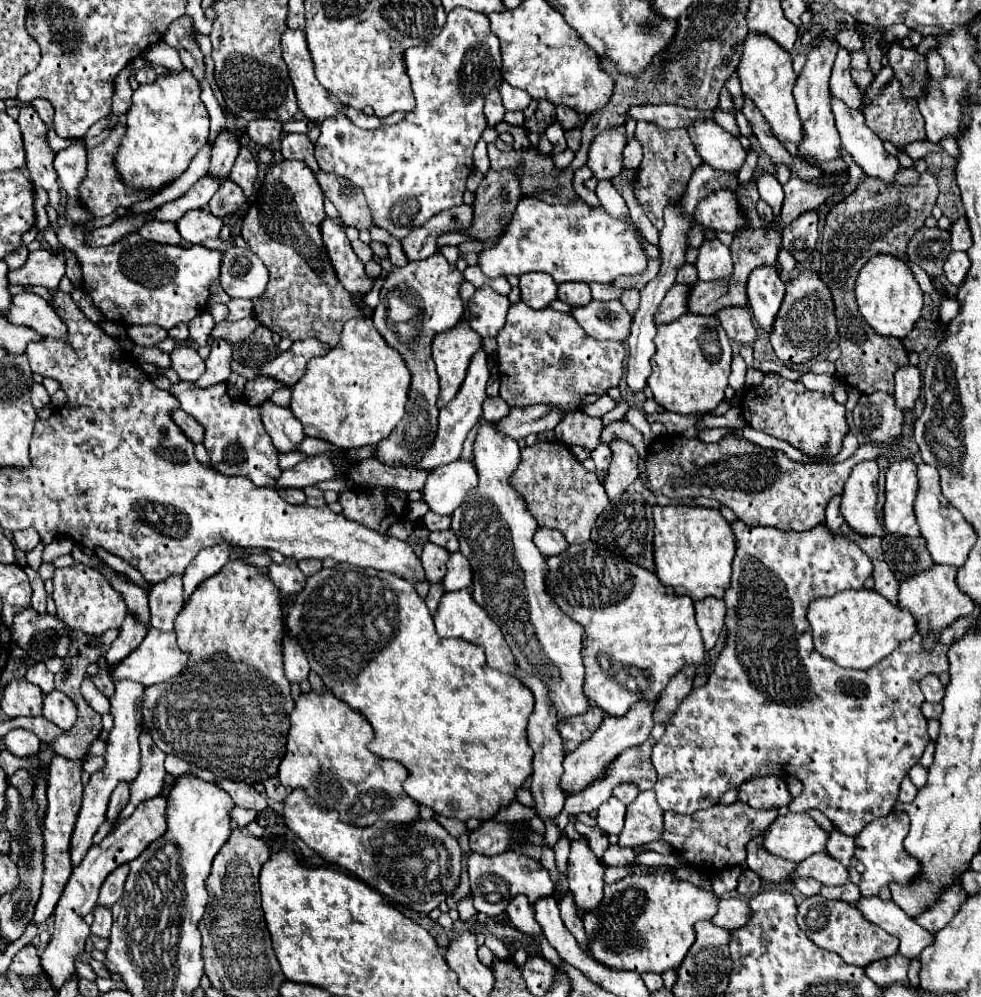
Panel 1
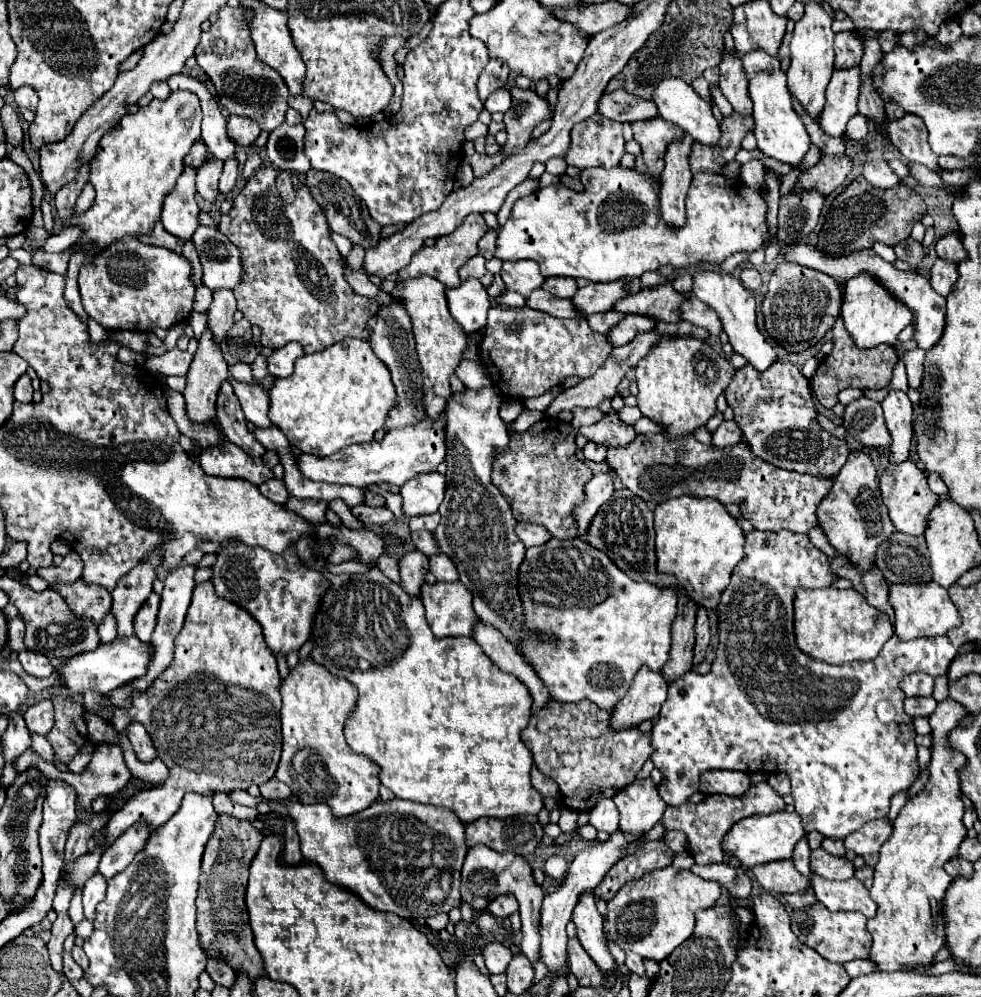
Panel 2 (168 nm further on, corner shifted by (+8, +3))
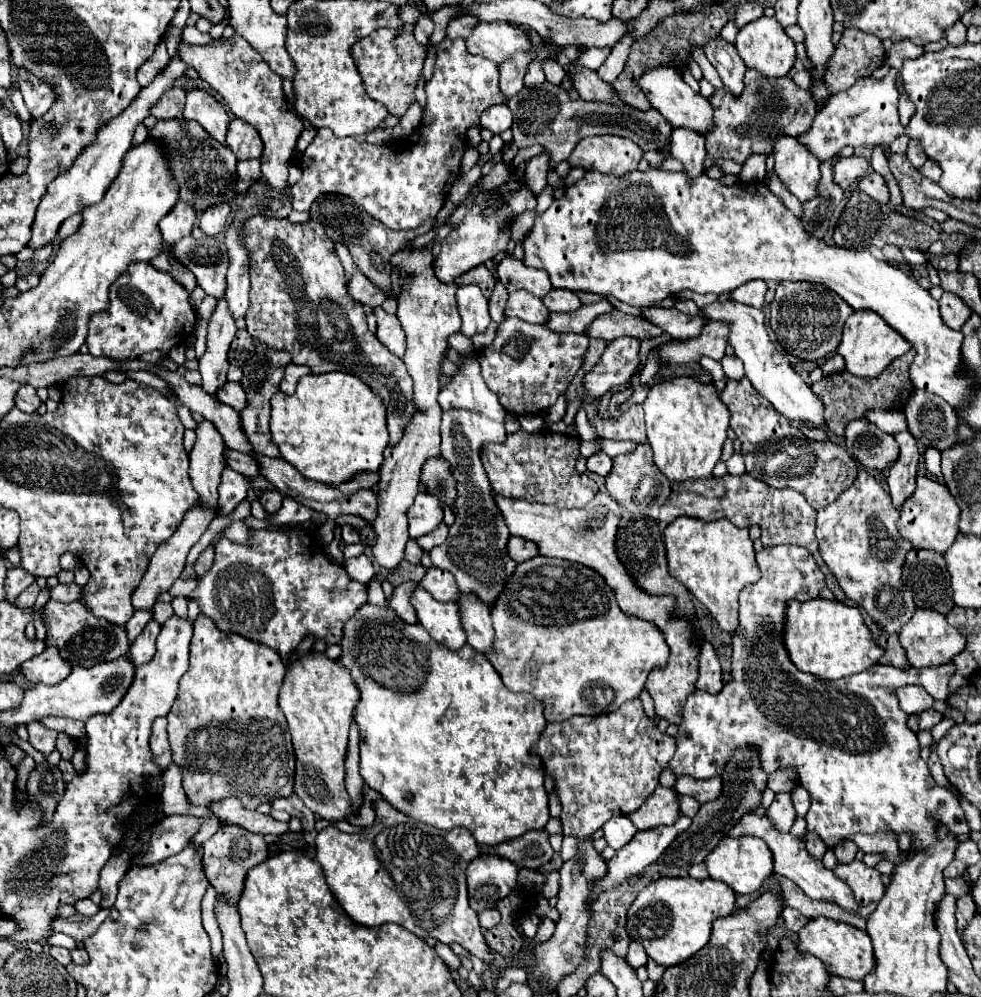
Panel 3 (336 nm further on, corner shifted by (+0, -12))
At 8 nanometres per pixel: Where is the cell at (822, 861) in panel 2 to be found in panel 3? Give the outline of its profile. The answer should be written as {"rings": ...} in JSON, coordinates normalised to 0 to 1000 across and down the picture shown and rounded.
{"rings":[[[869,864],[869,866],[862,866],[862,868],[854,868],[850,872],[850,876],[866,888],[873,904],[879,906],[879,908],[895,906],[901,898],[899,878],[893,872],[883,870],[879,864]]]}

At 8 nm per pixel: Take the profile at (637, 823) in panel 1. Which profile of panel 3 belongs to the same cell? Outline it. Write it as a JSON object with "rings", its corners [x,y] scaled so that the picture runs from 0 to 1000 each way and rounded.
{"rings":[[[669,789],[669,793],[656,803],[652,811],[648,811],[640,821],[648,827],[650,834],[665,831],[671,827],[685,827],[693,819],[693,809],[691,809],[691,795],[681,789]]]}

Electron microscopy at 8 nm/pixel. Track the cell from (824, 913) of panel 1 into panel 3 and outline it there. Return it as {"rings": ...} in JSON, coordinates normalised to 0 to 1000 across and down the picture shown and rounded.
{"rings":[[[832,920],[820,928],[820,932],[813,936],[813,954],[832,958],[840,966],[844,976],[871,984],[879,984],[893,968],[893,964],[889,962],[889,944],[885,936],[844,920]]]}

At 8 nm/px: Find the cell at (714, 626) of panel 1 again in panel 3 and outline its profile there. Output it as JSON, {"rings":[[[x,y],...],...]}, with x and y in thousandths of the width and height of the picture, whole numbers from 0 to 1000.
{"rings":[[[722,643],[716,645],[714,653],[714,677],[709,683],[709,691],[722,693],[722,695],[734,695],[738,689],[736,685],[736,671],[732,665],[732,659]]]}

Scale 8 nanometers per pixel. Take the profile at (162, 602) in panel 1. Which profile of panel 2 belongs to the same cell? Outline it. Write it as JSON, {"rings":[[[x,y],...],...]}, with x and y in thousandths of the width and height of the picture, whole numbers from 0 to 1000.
{"rings":[[[155,594],[139,616],[139,624],[137,624],[139,638],[145,644],[153,644],[153,638],[155,638],[155,634],[159,630],[159,622],[161,622],[161,610],[163,610],[163,598]]]}

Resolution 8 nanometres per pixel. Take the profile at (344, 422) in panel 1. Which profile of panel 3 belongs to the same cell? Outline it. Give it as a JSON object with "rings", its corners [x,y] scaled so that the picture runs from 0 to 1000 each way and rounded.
{"rings":[[[330,374],[306,378],[300,396],[281,394],[277,398],[277,420],[275,420],[277,444],[283,448],[285,458],[300,466],[310,478],[328,484],[351,484],[369,472],[383,472],[389,464],[389,452],[396,444],[393,430],[393,408],[387,400],[369,384],[355,374]]]}

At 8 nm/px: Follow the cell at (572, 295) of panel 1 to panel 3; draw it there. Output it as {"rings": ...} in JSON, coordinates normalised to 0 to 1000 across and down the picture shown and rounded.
{"rings":[[[563,290],[559,296],[552,298],[552,304],[557,306],[559,312],[567,312],[567,314],[583,314],[593,306],[589,296],[577,290]]]}

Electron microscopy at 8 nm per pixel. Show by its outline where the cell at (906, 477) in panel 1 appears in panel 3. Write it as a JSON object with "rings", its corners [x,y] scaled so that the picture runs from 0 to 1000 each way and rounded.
{"rings":[[[942,476],[934,478],[934,492],[932,496],[922,505],[917,511],[917,523],[915,523],[915,533],[919,539],[924,539],[934,551],[950,551],[956,555],[962,555],[977,537],[977,521],[979,521],[979,511],[968,496],[966,488],[950,482]]]}

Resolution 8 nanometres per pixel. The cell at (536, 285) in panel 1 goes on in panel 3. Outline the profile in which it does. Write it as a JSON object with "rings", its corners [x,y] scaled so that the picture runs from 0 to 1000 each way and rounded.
{"rings":[[[520,256],[510,262],[508,278],[510,278],[512,286],[518,290],[518,294],[534,290],[546,298],[552,298],[563,290],[563,284],[555,270],[536,268],[530,260],[520,258]]]}

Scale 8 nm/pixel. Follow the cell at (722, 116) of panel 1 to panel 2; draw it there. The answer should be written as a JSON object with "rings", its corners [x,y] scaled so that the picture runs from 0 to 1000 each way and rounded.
{"rings":[[[716,78],[716,80],[707,80],[705,82],[705,88],[707,88],[707,92],[716,98],[716,100],[720,100],[724,106],[728,104],[728,98],[726,98],[726,92],[724,92],[724,84]]]}

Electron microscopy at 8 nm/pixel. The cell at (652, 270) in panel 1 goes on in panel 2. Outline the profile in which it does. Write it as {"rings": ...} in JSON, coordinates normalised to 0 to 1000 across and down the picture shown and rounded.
{"rings":[[[636,279],[630,283],[601,283],[595,289],[589,289],[583,303],[595,313],[618,313],[638,297],[644,297],[654,291],[652,279]]]}

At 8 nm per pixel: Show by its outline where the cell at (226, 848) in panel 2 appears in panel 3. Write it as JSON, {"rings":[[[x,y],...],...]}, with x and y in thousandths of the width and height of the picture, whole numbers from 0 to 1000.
{"rings":[[[226,827],[210,846],[208,846],[208,858],[206,868],[210,874],[212,884],[222,892],[228,894],[228,898],[236,898],[236,906],[243,906],[245,894],[249,892],[249,878],[267,866],[273,860],[273,848],[267,838],[255,836],[245,827]]]}

